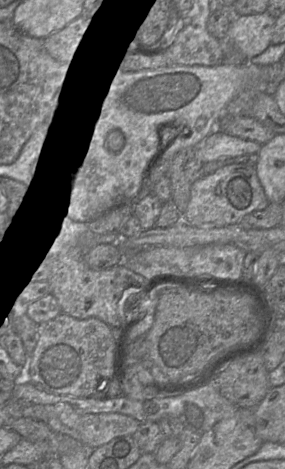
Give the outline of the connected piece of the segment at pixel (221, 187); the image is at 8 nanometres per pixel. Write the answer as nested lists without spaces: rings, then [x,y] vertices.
[[[246,163],[230,164],[209,175],[200,177],[192,184],[190,200],[182,214],[182,221],[199,228],[238,224],[245,215],[263,210],[269,203],[258,179],[255,165]]]

